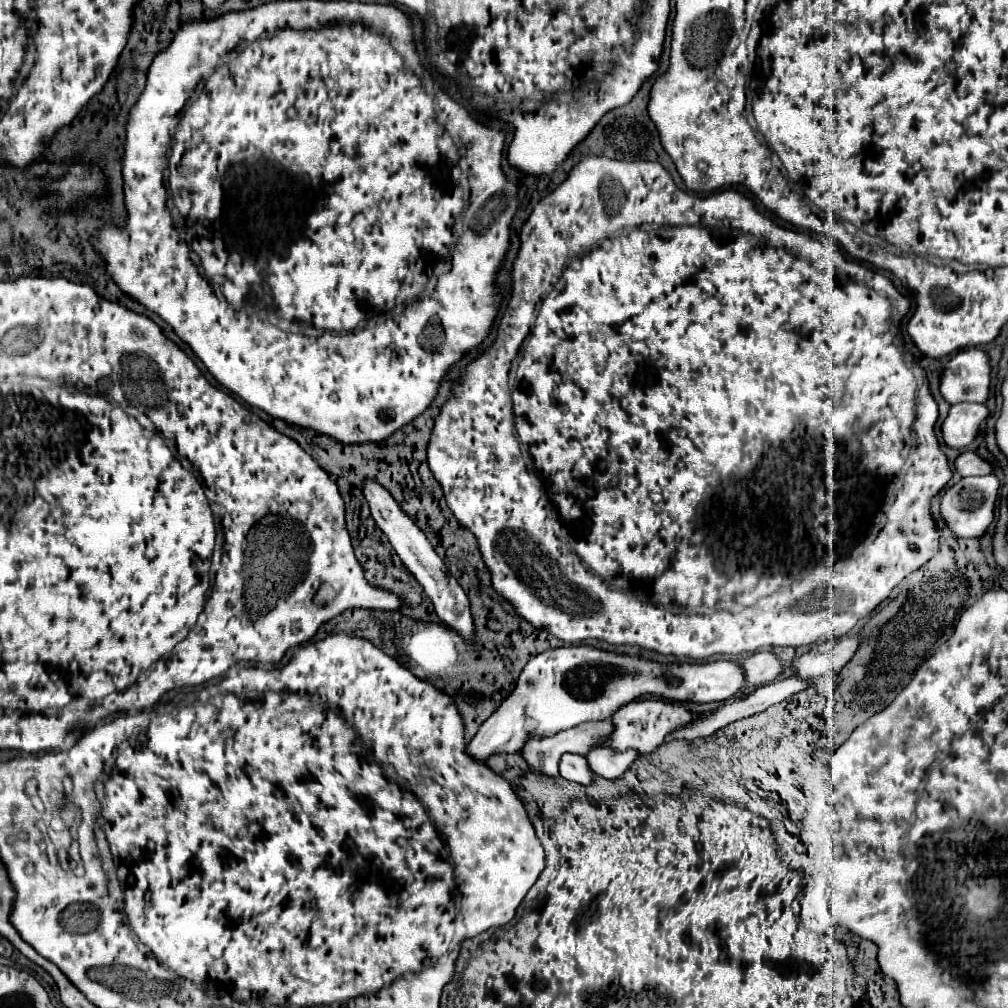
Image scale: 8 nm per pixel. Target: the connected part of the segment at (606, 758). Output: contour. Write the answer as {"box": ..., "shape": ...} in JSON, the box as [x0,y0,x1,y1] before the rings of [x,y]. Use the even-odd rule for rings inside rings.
{"box":[586,748,638,780],"shape":[[[594,748],[594,750],[590,750],[590,754],[586,754],[590,770],[596,776],[602,776],[606,780],[620,778],[636,758],[638,758],[636,750],[614,752],[608,748]]]}

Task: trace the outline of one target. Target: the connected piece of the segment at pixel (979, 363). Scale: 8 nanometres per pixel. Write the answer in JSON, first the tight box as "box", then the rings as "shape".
{"box":[940,348,990,404],"shape":[[[978,348],[956,354],[944,370],[940,392],[946,402],[978,402],[984,404],[990,396],[990,358]]]}

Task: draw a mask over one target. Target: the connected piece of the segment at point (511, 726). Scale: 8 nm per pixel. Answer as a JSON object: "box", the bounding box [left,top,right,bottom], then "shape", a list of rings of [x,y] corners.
{"box":[468,646,748,762],"shape":[[[564,646],[546,650],[524,666],[514,692],[480,726],[478,734],[468,744],[468,752],[482,762],[498,752],[514,754],[524,746],[528,736],[552,736],[582,722],[606,720],[608,714],[614,714],[622,704],[646,694],[674,702],[716,702],[732,698],[746,686],[748,682],[742,666],[730,660],[664,666],[590,646]]]}

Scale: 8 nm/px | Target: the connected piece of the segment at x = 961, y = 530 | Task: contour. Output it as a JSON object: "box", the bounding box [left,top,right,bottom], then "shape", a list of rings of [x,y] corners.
{"box":[940,476,1000,538],"shape":[[[970,476],[962,478],[956,486],[948,488],[940,498],[940,516],[946,520],[946,526],[960,538],[980,538],[986,534],[988,526],[994,520],[994,506],[998,498],[1000,480],[996,476]]]}

